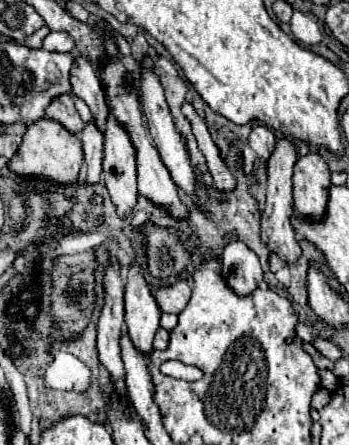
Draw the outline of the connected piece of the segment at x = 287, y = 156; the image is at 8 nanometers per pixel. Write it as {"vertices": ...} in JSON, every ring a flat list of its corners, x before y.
{"vertices":[[280,140,268,160,268,190,266,190,266,208,262,212,262,240,266,242,266,246,276,252,282,260,290,264,294,264,300,256,300,246,294,240,294,226,292,226,292,216,294,216,294,208,292,208,292,170,296,164,296,150,292,146,292,142,288,140]]}

